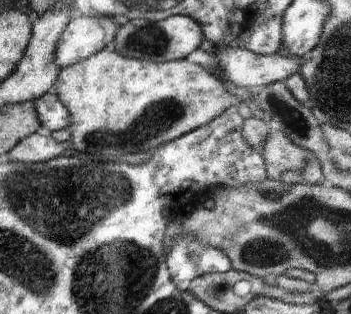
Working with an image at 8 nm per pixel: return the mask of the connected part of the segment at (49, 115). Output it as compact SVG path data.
M54 91L37 98L36 109L41 126L46 126L48 130L59 131L68 128L72 124L68 107Z

